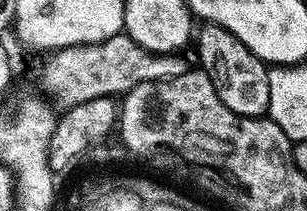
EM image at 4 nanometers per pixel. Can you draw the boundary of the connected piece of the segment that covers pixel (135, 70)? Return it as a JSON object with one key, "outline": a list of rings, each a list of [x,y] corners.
{"outline":[[[121,34],[115,36],[114,38],[106,38],[102,42],[98,42],[97,44],[83,44],[82,46],[70,46],[69,48],[59,48],[56,52],[51,53],[47,57],[48,60],[44,65],[40,68],[40,84],[44,87],[44,92],[48,96],[53,96],[54,99],[57,100],[58,103],[61,104],[61,109],[71,110],[77,108],[80,104],[85,104],[86,102],[90,102],[94,98],[102,98],[103,96],[110,96],[113,98],[123,97],[128,93],[134,86],[138,86],[142,83],[149,83],[151,79],[157,78],[157,76],[166,76],[166,75],[177,75],[182,74],[183,72],[189,71],[190,64],[187,64],[186,61],[183,60],[183,55],[180,54],[159,54],[157,52],[147,52],[142,46],[138,46],[138,42],[134,42],[127,36],[127,34]]]}

